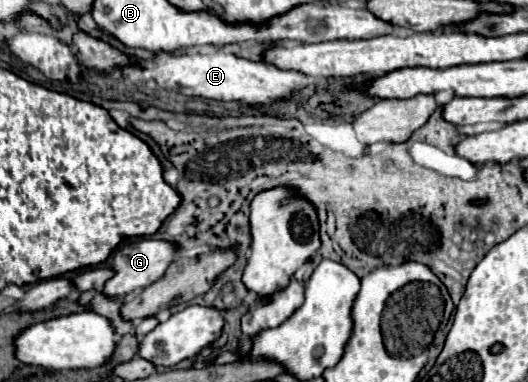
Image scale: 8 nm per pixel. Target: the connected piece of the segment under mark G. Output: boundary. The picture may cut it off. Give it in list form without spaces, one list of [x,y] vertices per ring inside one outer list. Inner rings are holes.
[[[132,240],[132,242],[120,244],[114,252],[116,274],[106,282],[104,294],[126,296],[126,294],[132,294],[140,288],[154,284],[158,278],[162,278],[162,274],[166,272],[166,268],[174,260],[174,256],[176,256],[176,246],[170,242],[164,242],[164,240]]]

